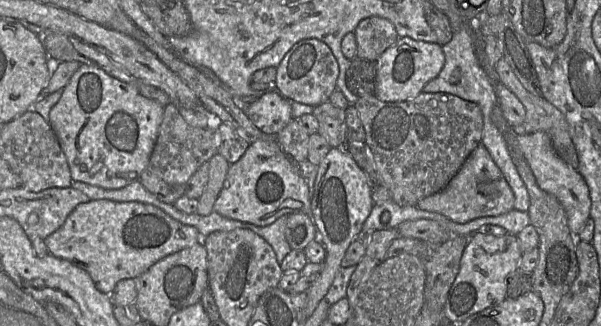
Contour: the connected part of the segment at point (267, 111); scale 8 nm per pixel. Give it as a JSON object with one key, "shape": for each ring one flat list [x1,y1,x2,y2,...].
{"shape":[[276,90,264,93,244,111,259,130,272,137,293,119,290,101]]}

